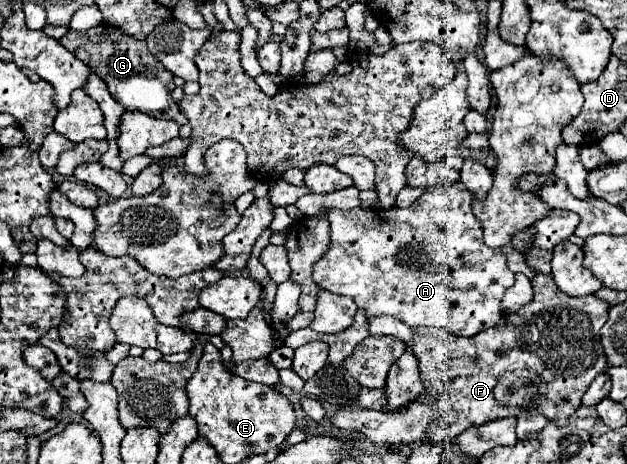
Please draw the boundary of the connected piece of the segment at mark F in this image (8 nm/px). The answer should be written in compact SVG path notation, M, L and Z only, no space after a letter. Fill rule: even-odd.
M536 272L532 278L534 300L522 306L518 312L504 316L496 326L464 338L436 328L414 328L414 354L424 380L424 390L436 402L442 412L440 424L432 430L430 442L446 444L472 426L498 420L502 416L518 416L524 408L538 408L544 418L558 426L568 426L570 416L580 406L584 390L606 368L604 350L600 346L600 328L608 318L608 304L596 296L570 298L556 290L550 274Z

